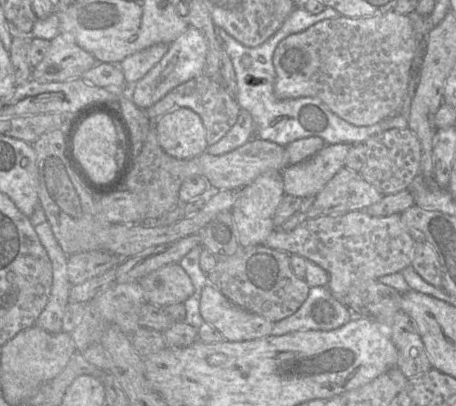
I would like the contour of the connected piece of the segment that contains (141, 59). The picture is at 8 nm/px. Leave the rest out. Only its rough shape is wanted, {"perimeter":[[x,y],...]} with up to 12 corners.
{"perimeter":[[157,43],[127,56],[120,64],[126,84],[143,78],[166,54]]}

